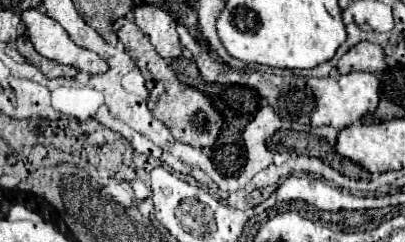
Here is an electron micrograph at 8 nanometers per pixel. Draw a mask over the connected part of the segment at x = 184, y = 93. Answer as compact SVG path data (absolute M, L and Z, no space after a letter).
M127 17L117 19L113 27L119 35L119 41L127 47L127 53L135 55L137 67L143 71L149 71L153 77L153 81L145 79L149 93L151 93L149 95L151 113L171 129L171 133L177 141L187 143L191 147L213 147L217 137L221 135L223 117L213 109L209 99L201 91L197 91L197 89L193 89L193 87L189 87L177 79L171 65L165 63L165 59L161 55L157 55L155 47L149 43L149 37L131 19L127 19Z

